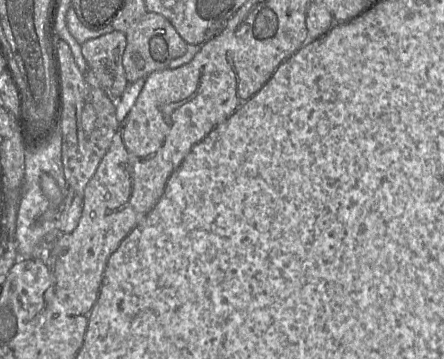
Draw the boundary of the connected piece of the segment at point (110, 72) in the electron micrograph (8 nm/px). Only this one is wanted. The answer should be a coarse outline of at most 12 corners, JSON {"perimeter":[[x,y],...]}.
{"perimeter":[[116,30],[81,45],[100,88],[113,100],[128,85],[126,34]]}

